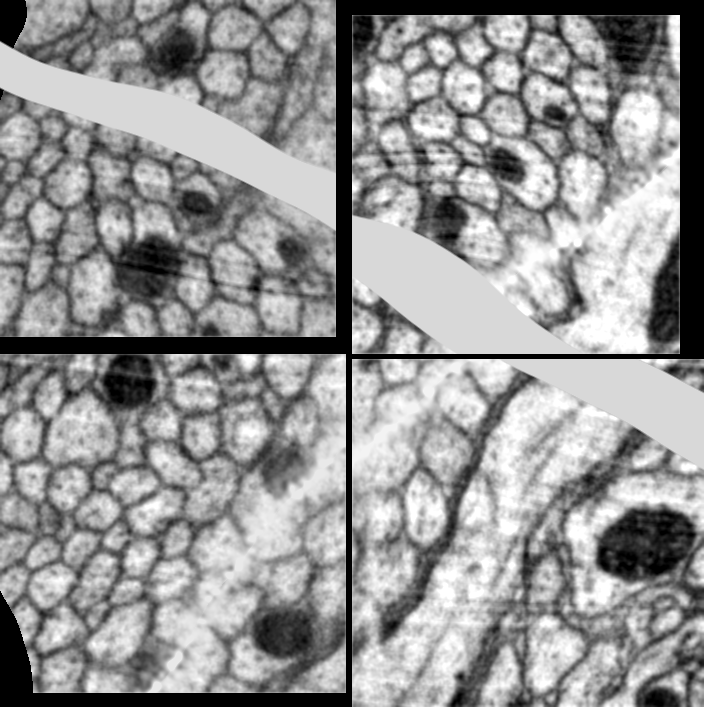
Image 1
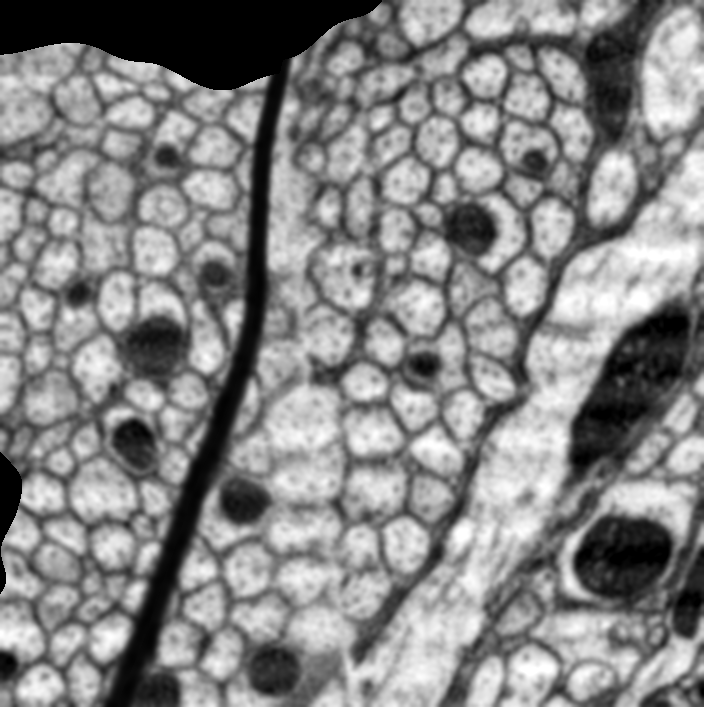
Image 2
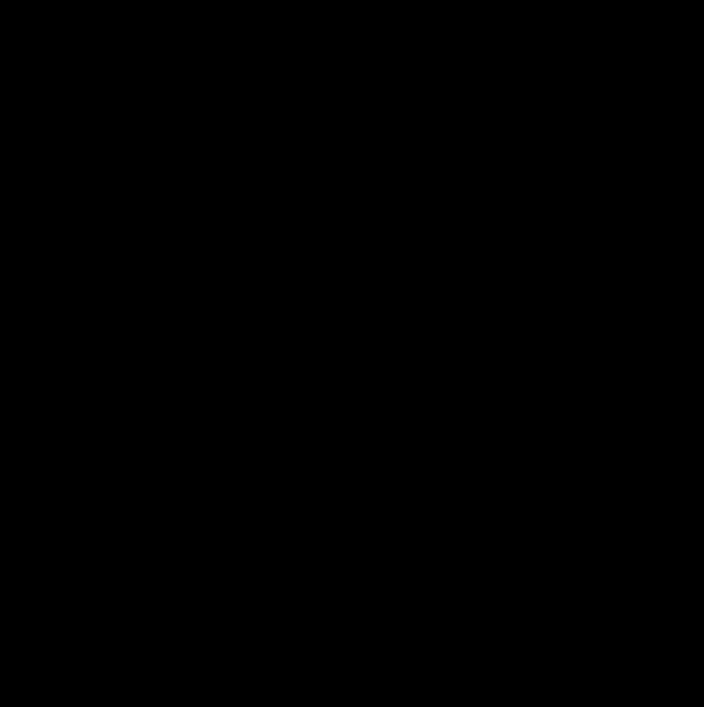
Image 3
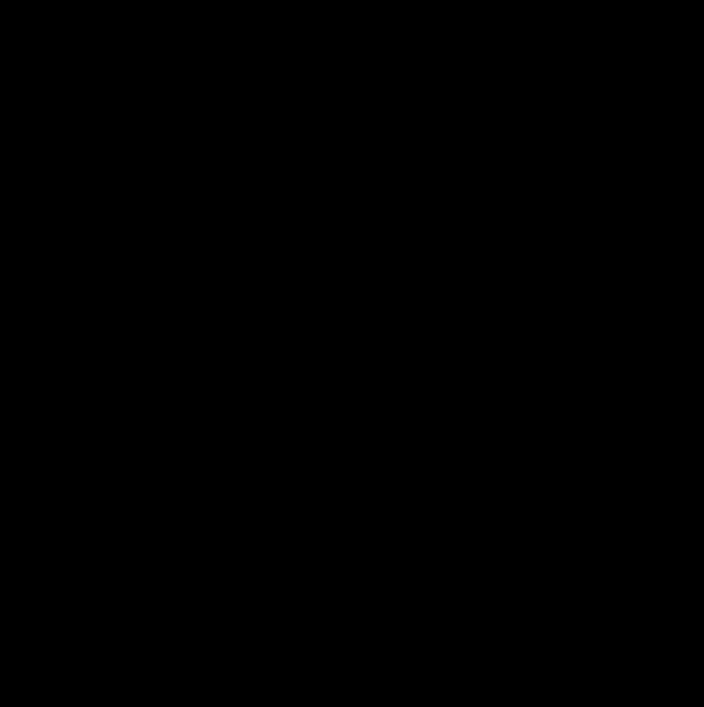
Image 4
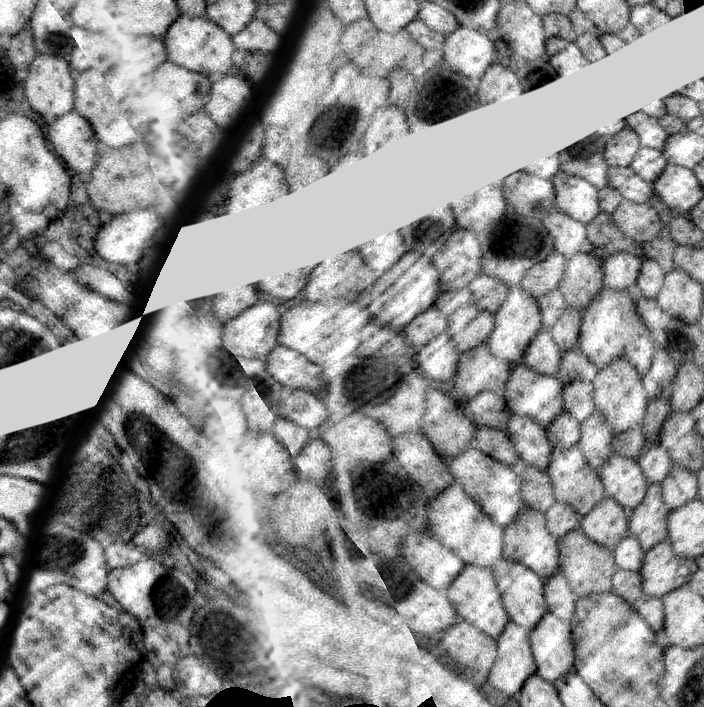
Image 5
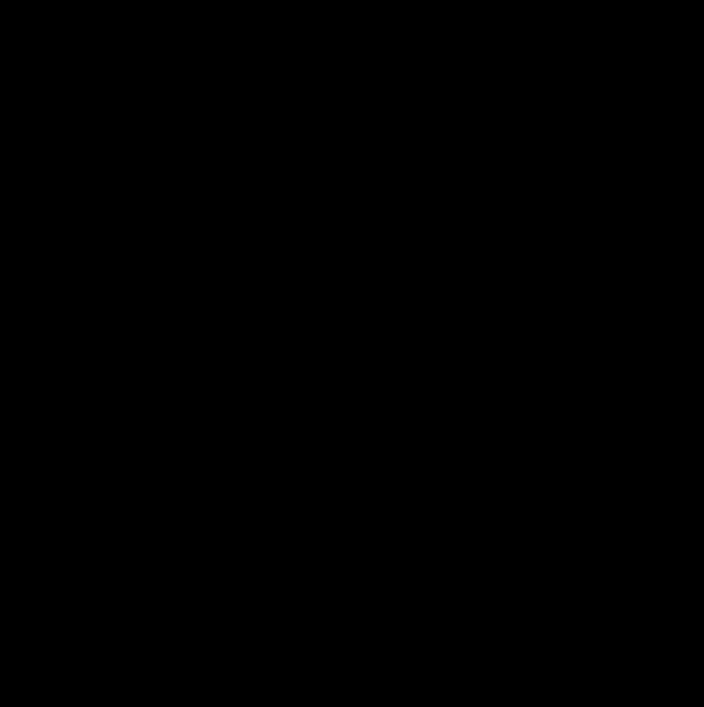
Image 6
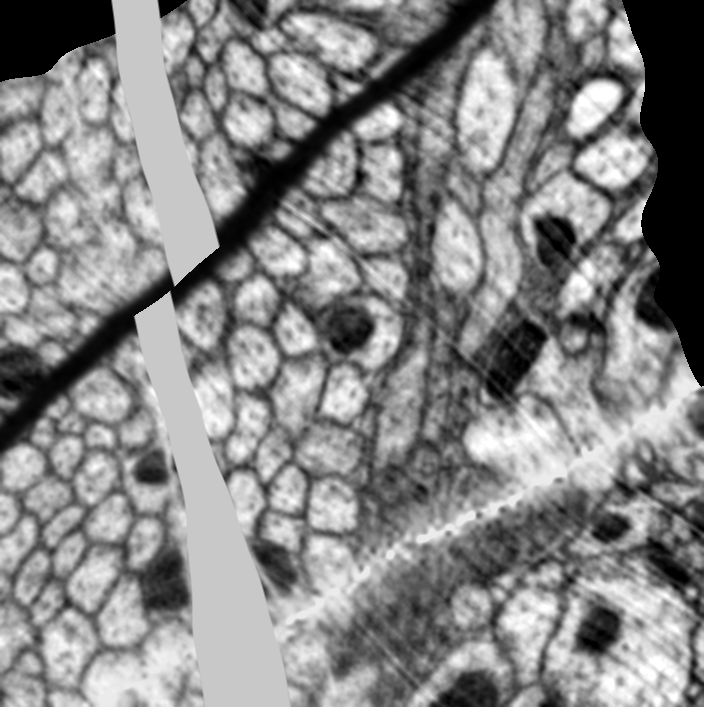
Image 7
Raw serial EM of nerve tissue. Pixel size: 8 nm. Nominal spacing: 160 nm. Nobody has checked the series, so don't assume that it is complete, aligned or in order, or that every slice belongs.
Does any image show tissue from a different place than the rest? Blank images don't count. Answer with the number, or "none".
none

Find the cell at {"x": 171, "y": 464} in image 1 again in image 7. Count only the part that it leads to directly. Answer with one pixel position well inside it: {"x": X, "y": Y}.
{"x": 20, "y": 467}

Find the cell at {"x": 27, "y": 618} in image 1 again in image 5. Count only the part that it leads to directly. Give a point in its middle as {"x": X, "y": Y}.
{"x": 648, "y": 521}

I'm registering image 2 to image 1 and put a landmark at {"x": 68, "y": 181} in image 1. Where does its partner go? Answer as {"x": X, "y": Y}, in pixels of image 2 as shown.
{"x": 62, "y": 262}

